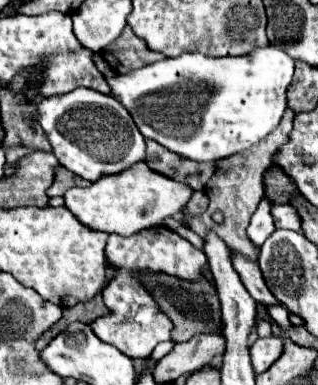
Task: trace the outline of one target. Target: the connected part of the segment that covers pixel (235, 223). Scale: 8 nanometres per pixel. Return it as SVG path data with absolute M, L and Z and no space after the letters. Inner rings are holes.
M287 108L287 112L283 114L283 120L275 128L275 132L271 132L271 136L265 136L259 144L255 144L255 148L247 148L247 152L239 152L235 156L229 156L227 160L219 160L217 162L217 170L215 170L213 178L207 182L207 188L205 188L205 194L209 196L209 208L199 216L187 216L187 208L183 208L183 214L187 218L187 226L193 232L197 232L199 236L203 236L209 230L213 230L213 232L217 232L219 238L223 238L223 242L229 246L229 250L241 252L247 258L257 260L259 248L255 248L251 244L251 240L247 238L245 230L249 226L249 220L251 220L257 204L263 198L263 174L267 172L269 166L273 166L275 148L279 148L281 144L287 142L291 128L293 128L293 112L291 112L291 108ZM215 210L223 212L223 216L225 216L223 224L215 224L211 220L211 214Z

